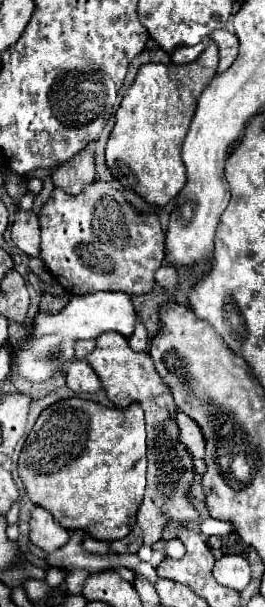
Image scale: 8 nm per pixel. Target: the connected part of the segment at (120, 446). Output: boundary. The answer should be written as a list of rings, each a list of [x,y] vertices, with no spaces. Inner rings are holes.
[[[67,398],[39,414],[19,454],[17,470],[29,500],[49,510],[61,526],[67,530],[85,530],[95,540],[119,540],[135,526],[137,508],[145,490],[145,466],[145,420],[139,404],[121,410],[81,398]]]

